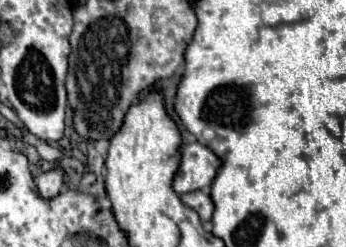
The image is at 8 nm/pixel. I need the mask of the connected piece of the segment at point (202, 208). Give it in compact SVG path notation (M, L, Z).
M192 191L192 193L182 195L180 199L182 199L184 205L192 207L200 215L200 221L202 221L204 229L210 231L210 217L212 217L212 211L214 211L214 205L212 205L210 195L206 195L204 191Z

